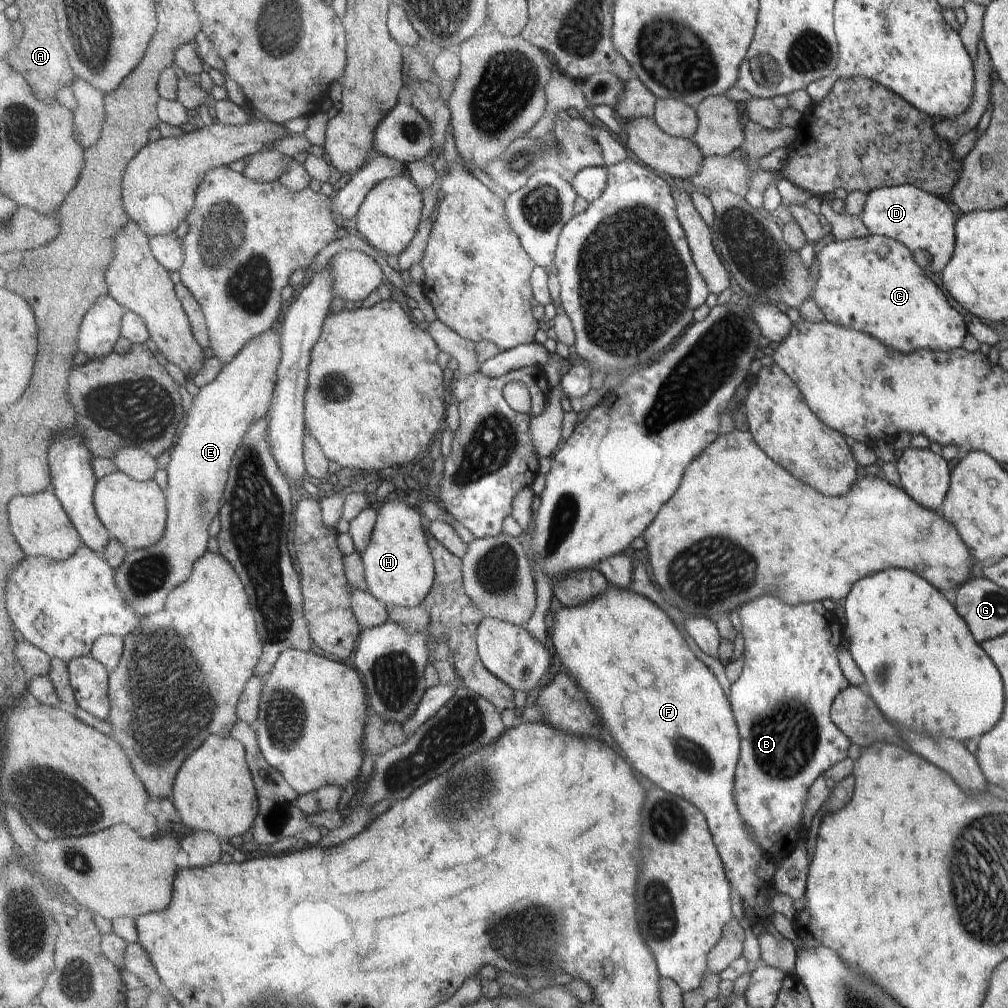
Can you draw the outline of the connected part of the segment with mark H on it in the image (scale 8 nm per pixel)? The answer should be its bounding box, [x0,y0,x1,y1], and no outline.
[361,497,437,608]

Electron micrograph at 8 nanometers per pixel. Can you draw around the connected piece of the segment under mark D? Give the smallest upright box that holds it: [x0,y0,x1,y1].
[858,184,955,274]

